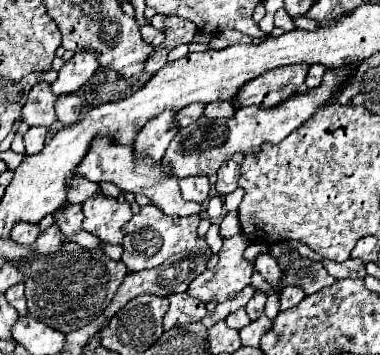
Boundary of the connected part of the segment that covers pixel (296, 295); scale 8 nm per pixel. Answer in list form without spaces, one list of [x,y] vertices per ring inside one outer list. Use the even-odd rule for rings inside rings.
[[[286,286],[282,292],[280,292],[280,310],[288,310],[296,304],[302,302],[304,298],[304,290],[300,286]]]

